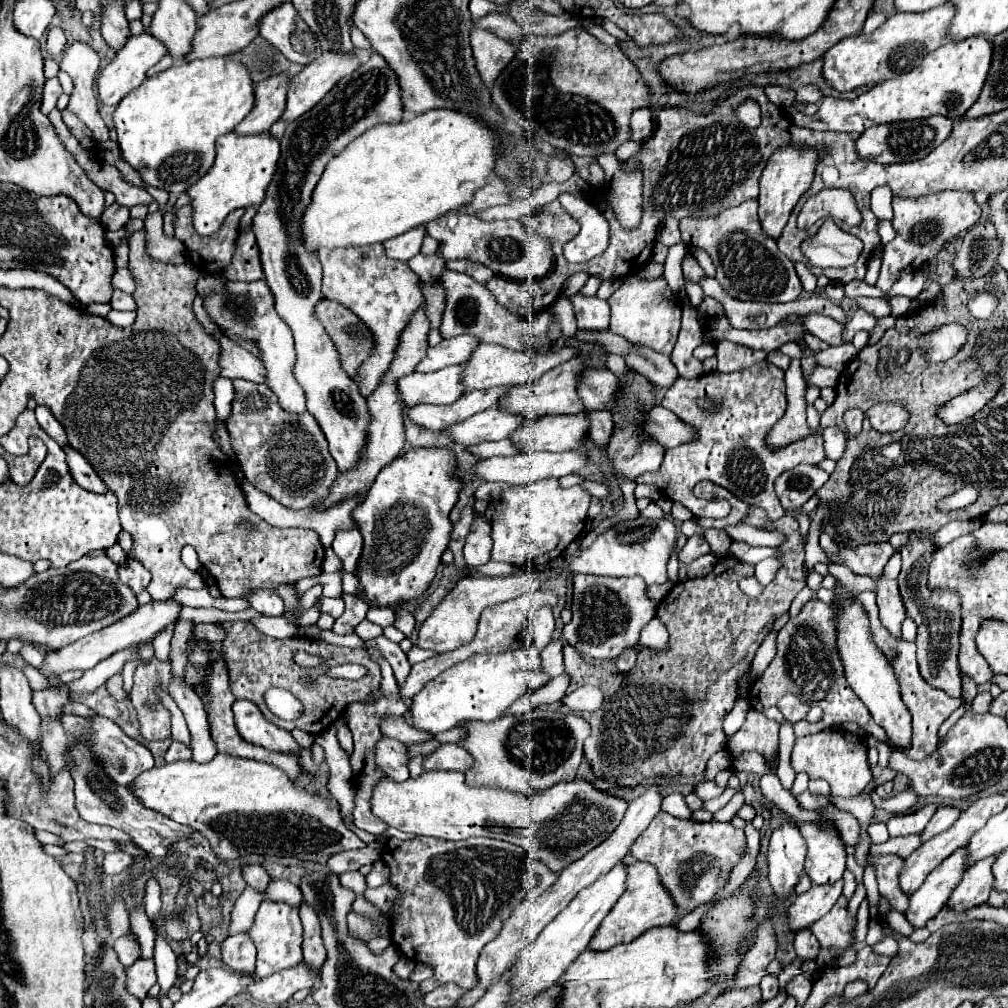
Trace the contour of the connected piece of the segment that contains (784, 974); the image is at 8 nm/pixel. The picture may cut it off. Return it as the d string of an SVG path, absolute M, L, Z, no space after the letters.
M797 957L795 961L791 961L789 965L785 965L785 967L783 967L783 971L779 973L779 993L785 993L785 985L787 985L795 975L799 975L799 973L801 973L799 969L801 969L801 965L803 965L803 963L805 963L805 961Z

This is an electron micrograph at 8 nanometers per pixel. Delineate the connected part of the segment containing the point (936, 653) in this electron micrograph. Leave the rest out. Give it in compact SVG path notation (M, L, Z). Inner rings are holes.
M911 539L907 545L901 547L903 567L899 573L899 591L903 597L903 603L907 607L907 615L917 623L917 663L921 669L921 677L943 689L951 697L961 697L961 677L959 677L959 663L957 663L957 651L959 651L959 629L961 629L961 611L959 611L959 599L955 599L955 593L949 591L931 591L927 587L927 563L931 561L933 545L921 543L917 539Z

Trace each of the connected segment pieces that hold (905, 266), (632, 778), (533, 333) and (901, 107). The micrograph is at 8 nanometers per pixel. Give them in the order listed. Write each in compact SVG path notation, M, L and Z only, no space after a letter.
M941 191L925 197L899 197L893 195L893 229L895 239L885 245L883 251L883 265L875 287L889 291L893 283L909 271L919 269L925 261L933 259L941 245L961 233L971 229L981 217L981 207L975 203L973 193L967 191Z
M749 507L749 515L745 517L749 525L765 531L777 531L785 537L785 541L777 547L781 553L779 561L781 567L775 575L775 579L763 589L759 597L749 597L739 589L739 581L743 577L753 577L755 567L739 561L731 553L717 559L715 567L711 569L711 575L687 579L683 583L677 583L671 593L665 597L665 601L659 605L657 615L665 623L669 631L669 651L659 653L651 649L639 653L637 667L631 671L631 675L617 675L609 673L609 667L603 663L595 663L579 655L573 647L565 647L565 671L571 675L571 685L567 693L575 689L575 685L597 685L603 695L603 707L593 713L581 713L585 721L591 725L591 735L585 739L585 759L591 763L595 775L605 779L615 779L619 785L639 785L647 777L655 775L697 775L703 773L707 767L707 761L713 753L721 751L725 747L725 731L723 731L723 719L731 711L731 707L737 701L737 687L739 679L749 671L749 665L761 647L767 633L771 633L773 623L785 615L791 607L791 601L797 597L797 593L805 587L807 575L811 569L805 567L805 543L807 535L801 537L799 523L793 517L781 517L779 521L771 521L767 513L759 507Z
M445 271L441 275L441 281L445 285L445 293L447 293L447 307L443 313L443 323L439 327L441 335L445 339L463 335L463 333L471 333L475 337L479 337L483 343L497 343L515 351L523 351L525 345L523 341L527 341L529 337L537 337L543 339L543 343L551 343L547 337L547 331L551 327L551 315L549 311L535 311L527 317L519 317L511 311L507 311L507 307L499 305L495 295L483 285L477 283L475 279L471 279L465 273L455 273L455 271Z
M983 35L967 37L961 41L947 41L927 57L921 65L893 79L885 79L871 87L867 93L843 101L837 97L823 97L815 115L793 115L793 123L817 131L841 131L863 133L867 127L891 121L925 119L931 115L945 115L949 119L963 117L969 107L979 99L979 91L985 85L987 73L993 61L993 43Z

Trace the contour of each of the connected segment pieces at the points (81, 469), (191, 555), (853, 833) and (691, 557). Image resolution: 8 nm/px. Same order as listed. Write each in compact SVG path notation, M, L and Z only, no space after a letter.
M67 447L65 453L67 453L67 465L71 467L71 473L75 475L77 483L81 487L85 487L89 491L95 491L95 493L107 493L109 491L107 485L103 483L103 479L99 475L95 475L91 463L83 455L75 453L73 447Z
M189 545L182 549L181 559L184 565L192 571L197 571L202 566L195 549Z
M831 809L831 819L835 819L841 837L845 841L849 841L849 845L853 845L857 841L857 837L859 837L857 819L851 813L843 813L843 811L837 811L837 809Z
M699 531L697 535L693 535L693 537L687 539L687 545L681 549L681 553L677 557L679 557L679 563L687 565L687 563L695 561L697 557L701 557L705 553L709 553L709 545L703 539L703 531Z

